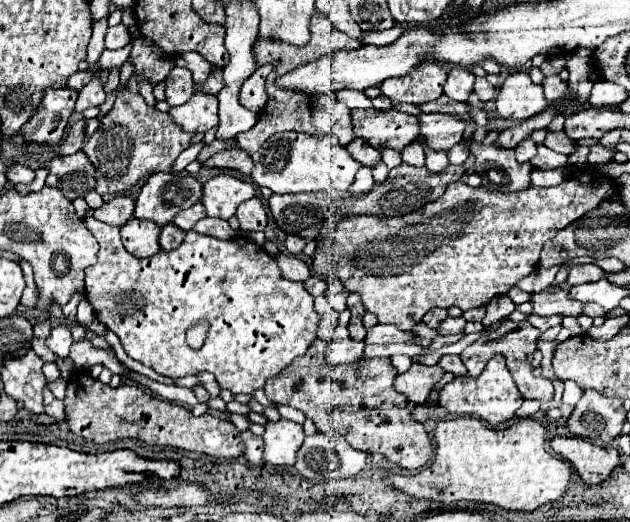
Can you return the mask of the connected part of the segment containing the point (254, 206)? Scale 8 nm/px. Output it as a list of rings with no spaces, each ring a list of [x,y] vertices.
[[[251,198],[251,200],[243,202],[237,210],[237,218],[239,218],[241,230],[247,230],[247,232],[265,230],[265,226],[267,226],[267,214],[265,214],[259,198]]]

